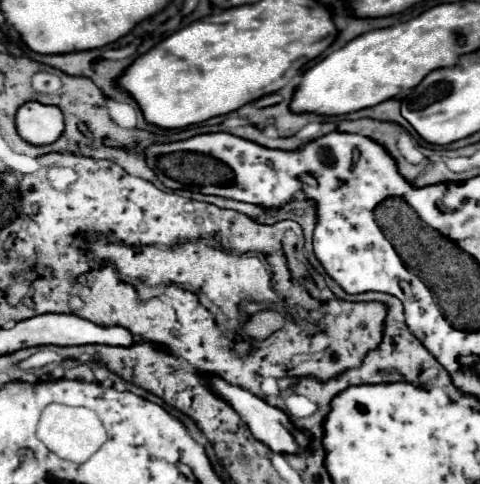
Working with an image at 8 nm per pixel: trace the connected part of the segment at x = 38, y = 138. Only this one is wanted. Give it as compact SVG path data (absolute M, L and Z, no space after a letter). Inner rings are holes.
M30 101L16 113L18 135L30 145L50 145L64 131L62 111L58 107Z

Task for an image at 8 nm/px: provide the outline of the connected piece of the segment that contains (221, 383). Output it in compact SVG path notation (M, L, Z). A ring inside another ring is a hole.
M202 373L202 377L206 379L206 383L212 389L212 393L222 397L224 401L228 401L232 405L232 409L240 415L240 419L248 425L252 435L258 441L262 441L264 445L268 445L274 453L302 453L302 449L308 449L308 441L310 439L304 433L298 433L298 429L294 429L294 425L290 425L290 419L288 419L288 415L284 411L280 411L278 407L268 405L264 399L256 397L248 389L232 385L226 379L222 379L222 377L214 375L214 373Z

